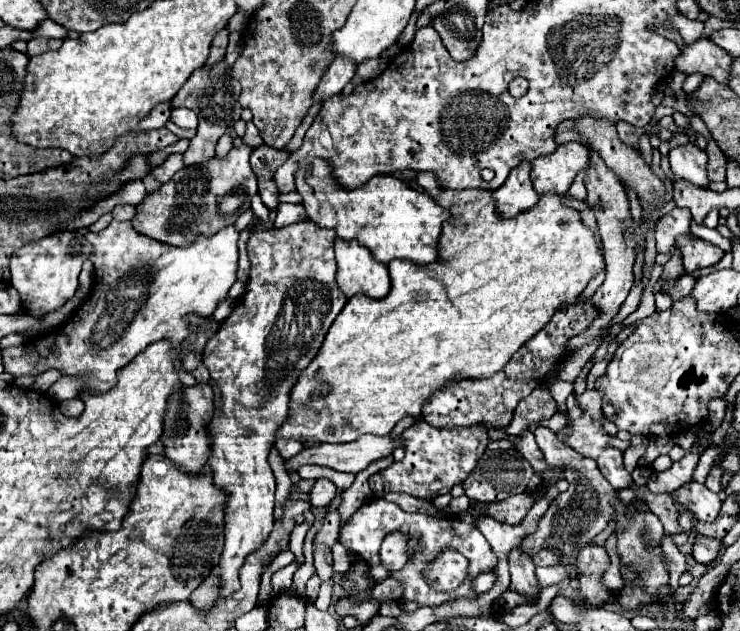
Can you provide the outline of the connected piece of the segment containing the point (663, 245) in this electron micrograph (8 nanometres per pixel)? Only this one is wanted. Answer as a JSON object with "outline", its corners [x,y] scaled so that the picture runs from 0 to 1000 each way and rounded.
{"outline":[[[911,328],[903,341],[892,344],[886,353],[886,395],[889,401],[903,401],[911,395],[916,372],[932,369],[932,334]]]}

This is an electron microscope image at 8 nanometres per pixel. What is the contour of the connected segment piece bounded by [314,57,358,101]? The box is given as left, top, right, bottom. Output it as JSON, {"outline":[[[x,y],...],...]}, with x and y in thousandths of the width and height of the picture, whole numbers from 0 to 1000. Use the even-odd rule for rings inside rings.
{"outline":[[[454,90],[446,100],[443,113],[438,116],[438,122],[435,122],[435,128],[424,147],[424,160],[438,160],[449,151],[457,151],[462,144],[462,138],[468,132],[473,132],[473,125],[478,122],[481,106],[484,103],[478,97],[473,97],[470,90]]]}

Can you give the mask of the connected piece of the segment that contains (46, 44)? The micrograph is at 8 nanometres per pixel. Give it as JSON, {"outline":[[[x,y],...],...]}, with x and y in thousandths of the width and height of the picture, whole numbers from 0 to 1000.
{"outline":[[[46,59],[38,65],[38,81],[35,87],[38,90],[46,90],[46,87],[54,87],[59,81],[70,81],[70,78],[78,78],[84,71],[84,65],[78,62],[62,62],[62,59]]]}

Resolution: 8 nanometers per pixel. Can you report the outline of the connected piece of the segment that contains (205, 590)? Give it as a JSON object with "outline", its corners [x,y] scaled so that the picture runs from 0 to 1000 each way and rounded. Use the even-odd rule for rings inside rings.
{"outline":[[[289,902],[273,927],[259,940],[257,952],[268,968],[284,968],[289,962],[289,952],[295,949],[295,902]]]}

